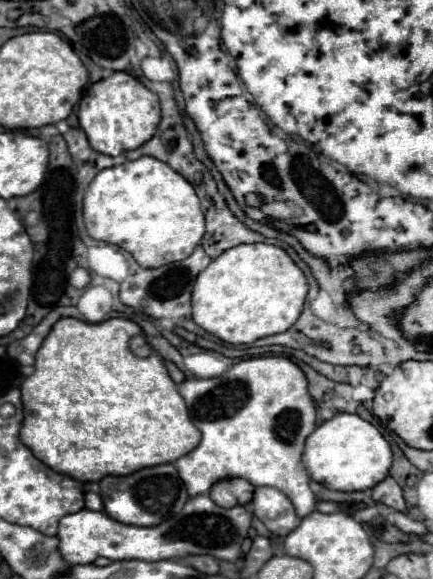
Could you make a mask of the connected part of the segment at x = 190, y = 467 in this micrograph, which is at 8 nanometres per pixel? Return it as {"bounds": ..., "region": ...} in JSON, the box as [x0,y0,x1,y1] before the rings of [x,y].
{"bounds":[175,357,317,519],"region":[[[253,357],[239,361],[225,375],[213,379],[185,379],[179,385],[189,407],[191,419],[201,431],[199,445],[175,461],[179,477],[185,481],[189,495],[209,493],[213,481],[221,477],[245,477],[251,485],[269,485],[279,489],[293,503],[299,519],[315,511],[317,497],[309,487],[309,475],[303,465],[305,439],[315,431],[315,405],[307,393],[307,379],[303,371],[287,357]]]}

